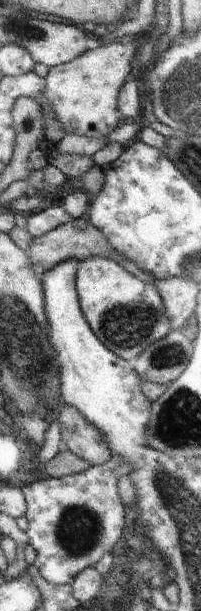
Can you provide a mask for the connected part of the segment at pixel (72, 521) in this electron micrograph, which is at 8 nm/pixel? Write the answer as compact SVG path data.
M118 457L105 464L91 466L65 478L49 478L23 486L26 500L28 542L37 551L34 565L51 584L71 585L77 576L113 548L123 530L123 504L119 482L113 468L123 464Z

